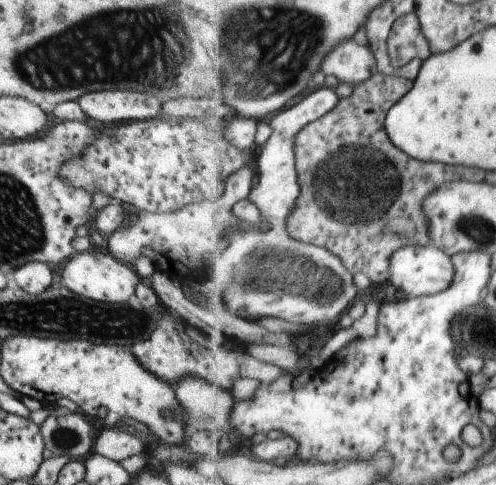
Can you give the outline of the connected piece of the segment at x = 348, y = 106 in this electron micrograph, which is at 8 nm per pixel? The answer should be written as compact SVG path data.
M377 73L371 80L358 84L355 92L349 97L344 98L338 104L335 110L326 114L320 120L312 122L306 126L295 139L295 154L297 157L297 172L299 175L299 184L302 192L298 198L291 215L287 219L287 228L292 239L317 245L318 247L328 248L332 253L343 258L344 262L349 266L349 270L355 275L357 273L366 274L372 282L379 285L389 285L392 281L392 256L403 247L408 245L432 245L433 237L431 236L431 219L427 214L426 200L432 197L439 189L438 184L434 184L432 174L434 174L434 163L426 163L417 160L404 153L387 132L387 117L396 107L396 104L403 100L415 88L415 81L406 78L394 77L383 73Z

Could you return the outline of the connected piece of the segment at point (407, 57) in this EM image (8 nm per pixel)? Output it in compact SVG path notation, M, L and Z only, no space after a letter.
M415 13L404 16L392 28L388 38L388 52L392 56L392 66L400 68L414 58L424 62L433 55L431 43L428 42L420 18Z

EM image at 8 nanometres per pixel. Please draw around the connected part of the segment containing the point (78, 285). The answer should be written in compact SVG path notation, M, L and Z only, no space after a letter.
M92 250L73 254L61 267L57 268L57 271L62 279L61 284L65 288L79 296L102 303L127 302L134 296L136 286L141 280L134 272L133 266L115 260L110 254Z

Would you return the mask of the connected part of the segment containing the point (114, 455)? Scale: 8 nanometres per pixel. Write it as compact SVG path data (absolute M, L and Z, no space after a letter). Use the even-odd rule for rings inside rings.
M111 427L100 434L94 450L99 456L120 463L130 456L143 454L146 449L142 441L143 436L134 436L130 432Z

